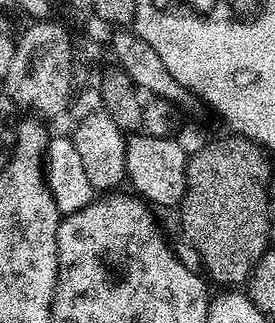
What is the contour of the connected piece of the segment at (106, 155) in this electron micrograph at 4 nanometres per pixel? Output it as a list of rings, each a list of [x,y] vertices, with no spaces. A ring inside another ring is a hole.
[[[98,87],[83,88],[80,92],[79,90],[80,88],[70,101],[71,131],[69,131],[69,137],[73,146],[77,148],[82,167],[94,191],[107,194],[118,189],[122,185],[119,183],[127,180],[127,167],[125,166],[127,136],[117,126],[117,122],[113,122],[113,117],[109,115],[109,109],[105,107]]]

